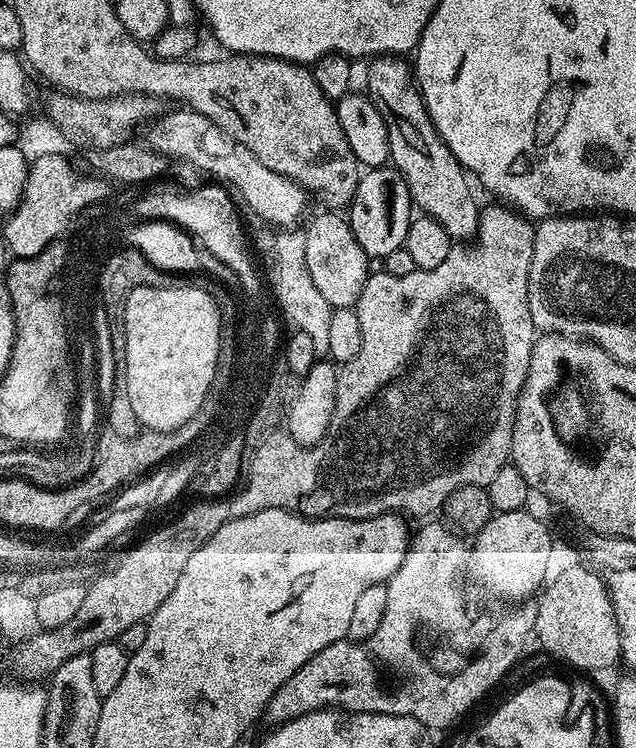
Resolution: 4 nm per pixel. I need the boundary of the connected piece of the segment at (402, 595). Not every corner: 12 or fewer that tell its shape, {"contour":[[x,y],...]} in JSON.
{"contour":[[424,522],[365,640],[326,646],[267,719],[464,716],[536,630],[468,609],[470,548]]}

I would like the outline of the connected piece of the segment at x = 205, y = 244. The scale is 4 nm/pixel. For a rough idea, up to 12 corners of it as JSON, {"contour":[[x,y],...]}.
{"contour":[[227,187],[144,197],[168,221],[236,275],[253,257]]}

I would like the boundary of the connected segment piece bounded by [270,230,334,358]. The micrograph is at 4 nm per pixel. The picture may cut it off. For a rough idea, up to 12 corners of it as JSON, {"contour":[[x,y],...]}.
{"contour":[[303,231],[272,244],[274,294],[317,357],[332,344],[334,309],[306,268]]}

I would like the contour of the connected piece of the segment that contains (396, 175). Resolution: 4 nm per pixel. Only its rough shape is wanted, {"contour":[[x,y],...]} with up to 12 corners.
{"contour":[[367,169],[346,219],[369,258],[404,247],[414,219],[404,175]]}

